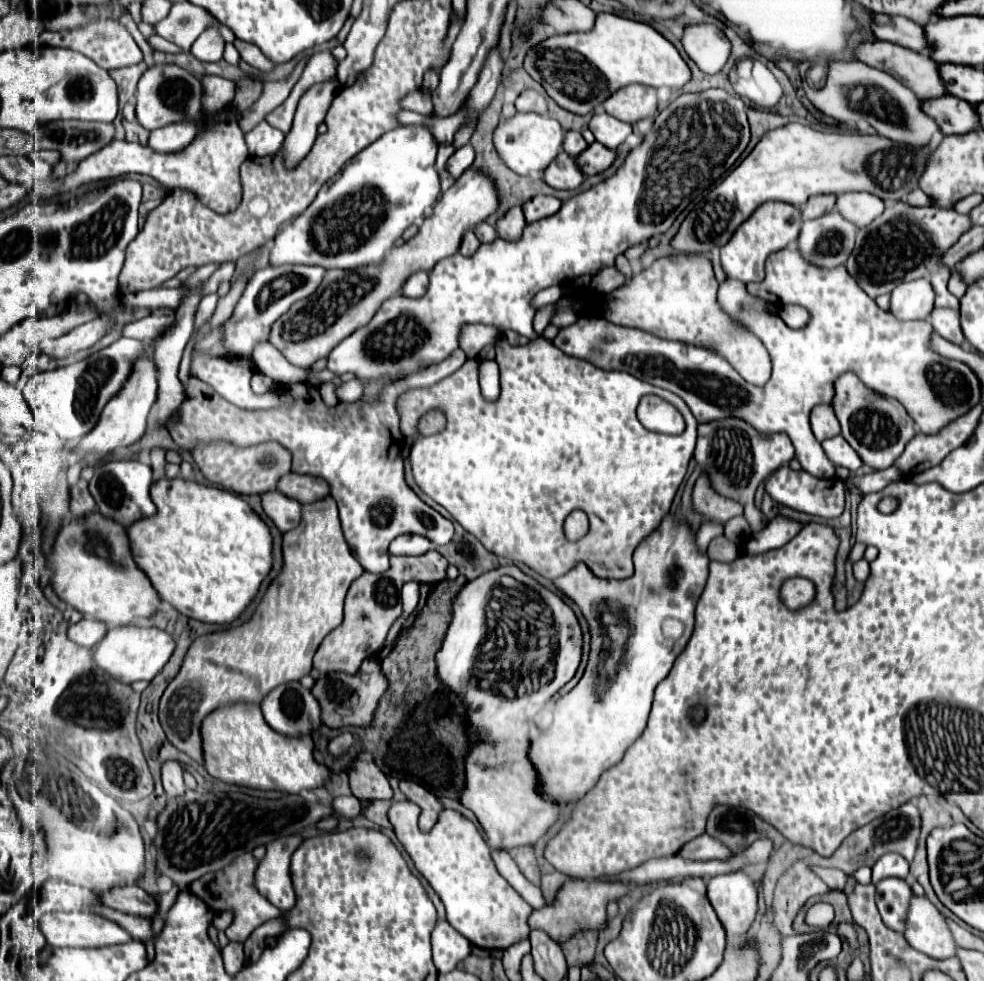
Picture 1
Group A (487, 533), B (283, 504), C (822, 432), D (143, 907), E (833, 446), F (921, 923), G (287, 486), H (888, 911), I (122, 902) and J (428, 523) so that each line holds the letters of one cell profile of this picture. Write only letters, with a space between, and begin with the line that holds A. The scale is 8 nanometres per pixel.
A
B
C
D I
E
F
G
H
J

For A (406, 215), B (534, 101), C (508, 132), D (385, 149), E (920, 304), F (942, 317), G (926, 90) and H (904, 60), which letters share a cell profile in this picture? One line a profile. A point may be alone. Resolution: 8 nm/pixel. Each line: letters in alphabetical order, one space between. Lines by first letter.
A D
B
C
E
F
G H

